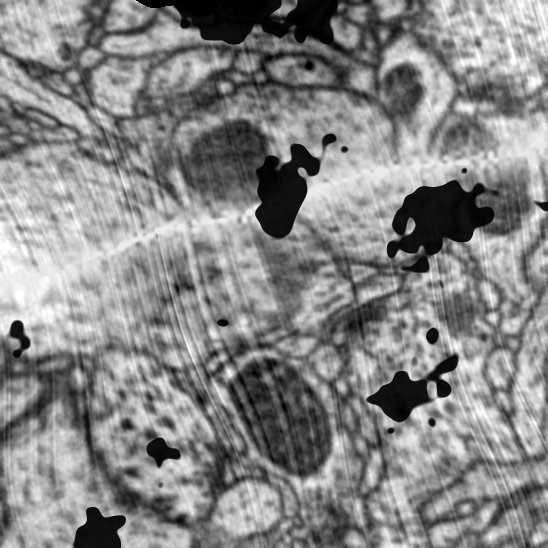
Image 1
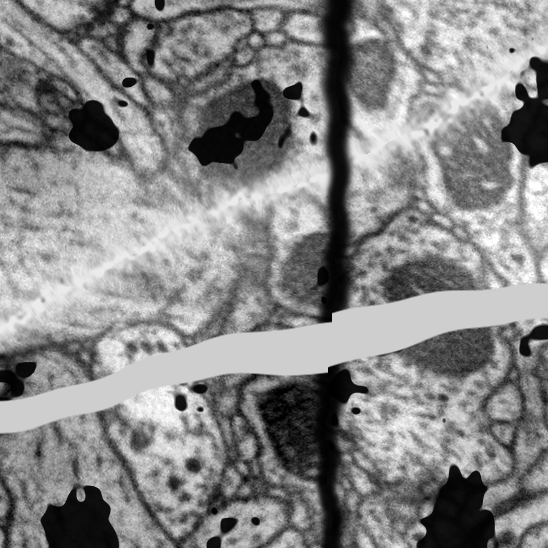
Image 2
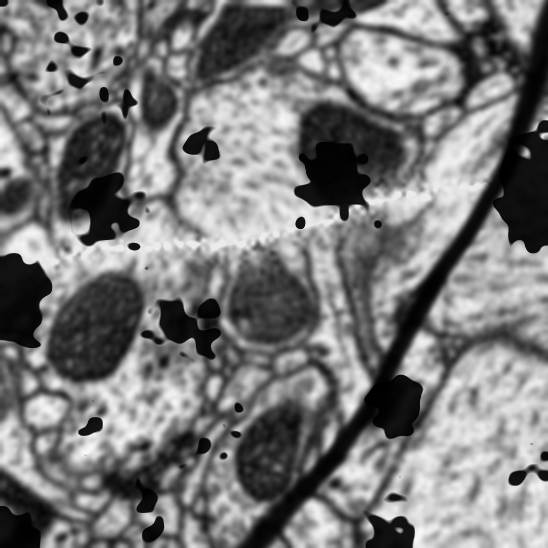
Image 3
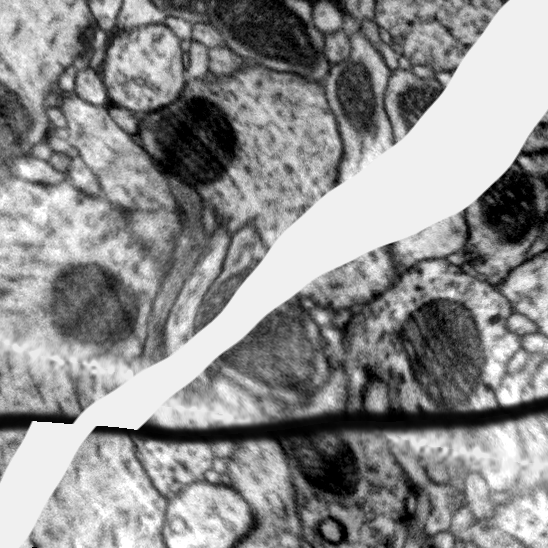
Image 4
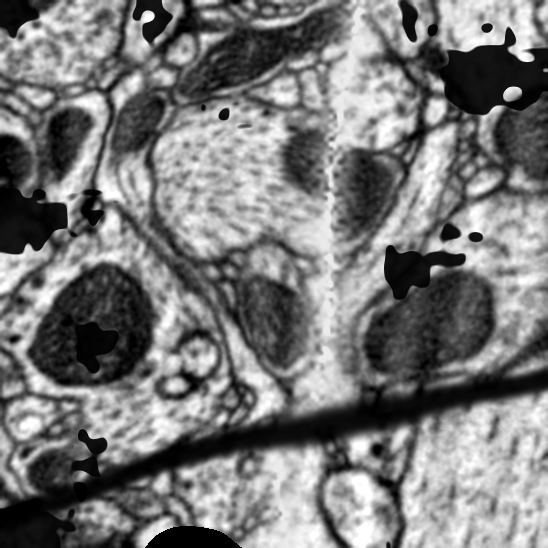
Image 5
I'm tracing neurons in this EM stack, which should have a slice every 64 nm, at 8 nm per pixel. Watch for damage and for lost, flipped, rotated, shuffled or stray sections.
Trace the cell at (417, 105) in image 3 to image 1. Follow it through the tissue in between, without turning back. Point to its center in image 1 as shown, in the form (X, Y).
(182, 73)

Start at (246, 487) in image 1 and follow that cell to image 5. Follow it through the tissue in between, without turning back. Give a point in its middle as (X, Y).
(363, 513)

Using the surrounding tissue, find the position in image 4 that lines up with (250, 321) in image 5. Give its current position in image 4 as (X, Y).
(305, 357)

